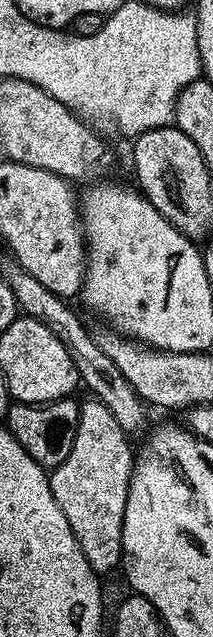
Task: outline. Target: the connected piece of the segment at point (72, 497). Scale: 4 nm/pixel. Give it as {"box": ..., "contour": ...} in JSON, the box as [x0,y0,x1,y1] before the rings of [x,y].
{"box":[48,397,134,576],"contour":[[[94,397],[87,401],[80,402],[74,448],[70,448],[70,456],[51,471],[48,483],[90,568],[94,568],[97,576],[105,576],[121,565],[124,556],[122,520],[126,516],[126,496],[130,492],[134,446],[104,402]]]}

